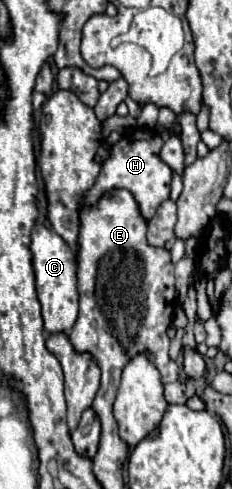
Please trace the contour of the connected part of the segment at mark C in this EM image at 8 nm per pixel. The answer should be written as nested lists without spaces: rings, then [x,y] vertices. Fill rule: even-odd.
[[[36,224],[32,230],[32,268],[38,300],[42,304],[44,328],[52,332],[70,332],[78,318],[78,290],[76,290],[76,254],[74,250],[52,230]]]

